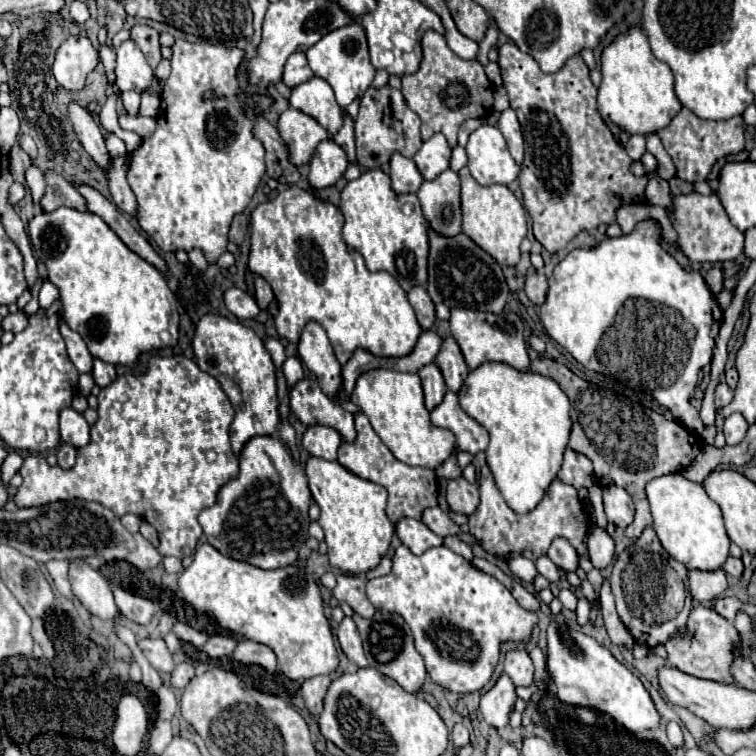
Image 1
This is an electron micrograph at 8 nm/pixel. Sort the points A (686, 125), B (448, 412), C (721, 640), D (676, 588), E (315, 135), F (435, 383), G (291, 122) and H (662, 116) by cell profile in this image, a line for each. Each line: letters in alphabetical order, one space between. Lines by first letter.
A
B
C
D
E G
F
H

